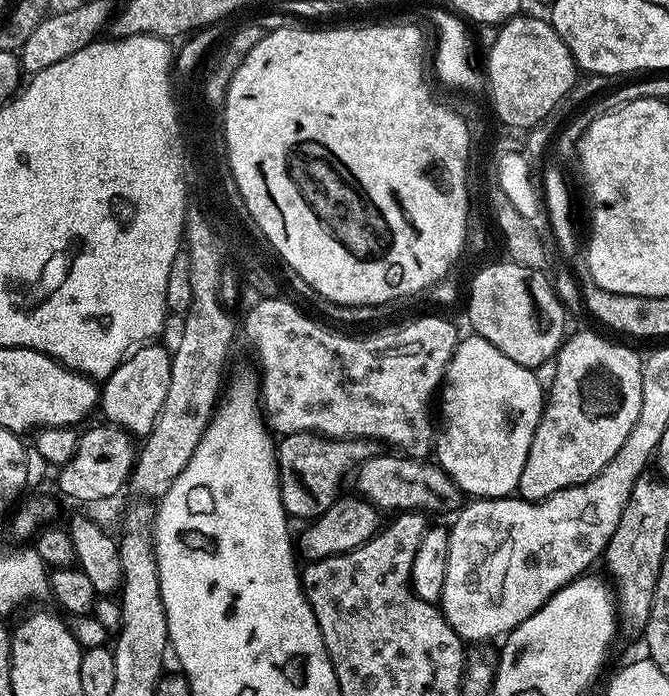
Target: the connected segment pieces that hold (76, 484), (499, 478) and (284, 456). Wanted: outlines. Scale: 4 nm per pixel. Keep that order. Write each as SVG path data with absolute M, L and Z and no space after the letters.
M99 422L93 428L85 427L80 432L80 441L70 462L59 465L56 484L64 496L92 504L95 500L108 500L120 492L120 487L129 483L134 463L134 440L123 428L115 424Z
M468 334L457 343L438 389L440 420L438 416L434 460L461 493L499 500L519 489L522 466L546 407L546 392L536 375L514 358L506 358L486 338Z
M295 432L289 436L280 436L276 444L276 474L280 483L280 501L289 517L308 522L320 516L329 508L337 496L341 495L340 483L344 475L355 473L366 458L377 455L378 444L375 440L330 440L327 436L318 436L315 432Z

